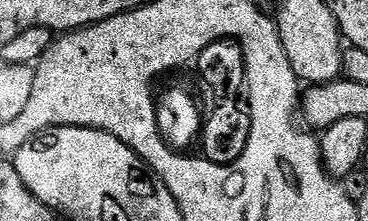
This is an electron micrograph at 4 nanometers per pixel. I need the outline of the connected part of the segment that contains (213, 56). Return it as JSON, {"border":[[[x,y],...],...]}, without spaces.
{"border":[[[224,32],[224,36],[212,36],[212,40],[208,40],[200,52],[192,52],[188,60],[180,60],[180,64],[172,64],[172,68],[160,68],[160,72],[152,72],[152,80],[148,80],[148,100],[172,94],[182,94],[192,102],[192,106],[198,106],[198,130],[212,160],[230,164],[242,158],[248,148],[250,122],[256,110],[256,88],[252,88],[252,72],[248,72],[248,44],[244,44],[244,36],[232,36],[232,32]]]}

